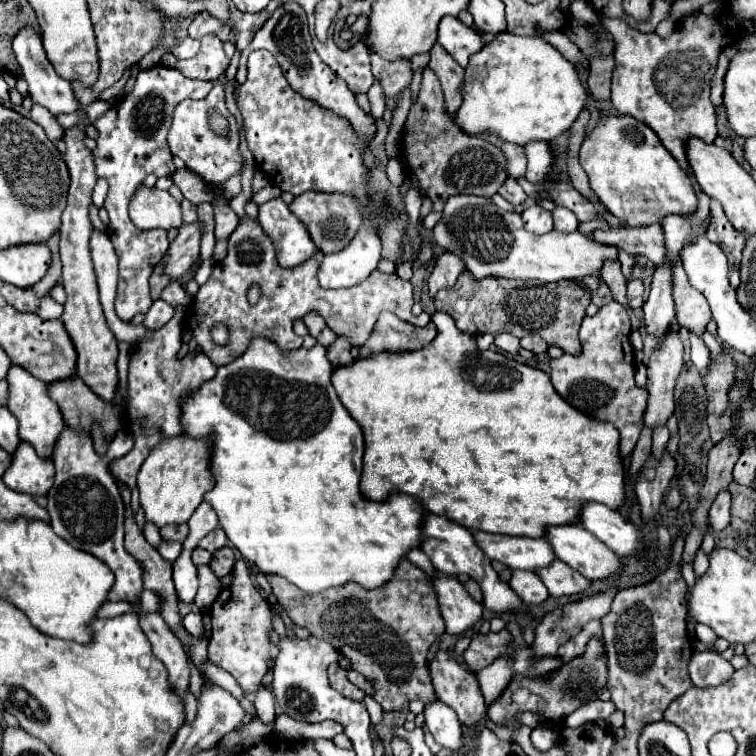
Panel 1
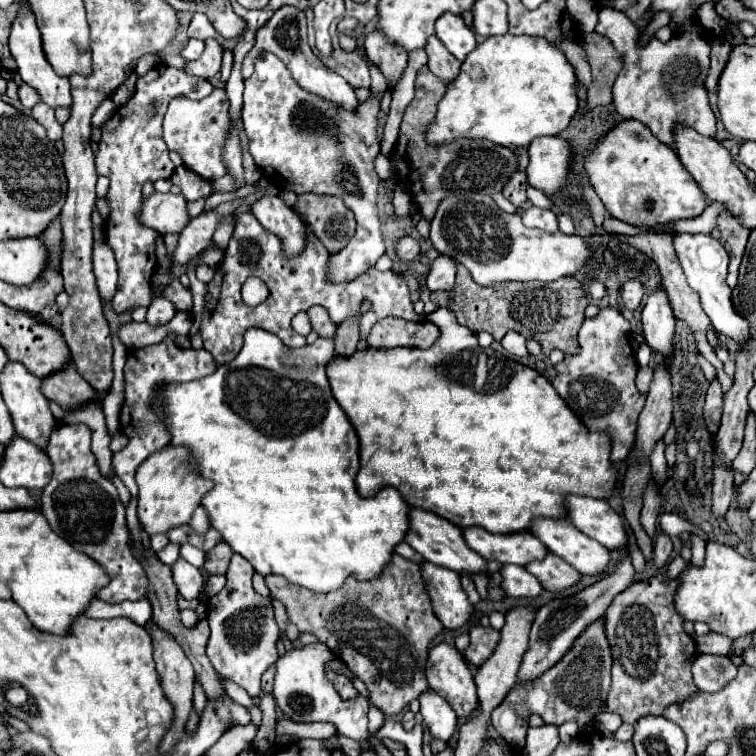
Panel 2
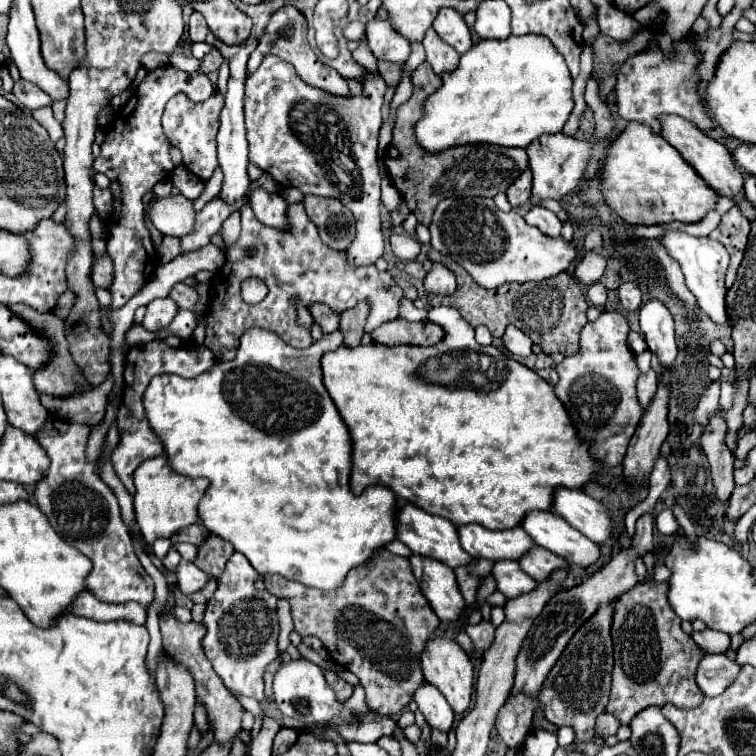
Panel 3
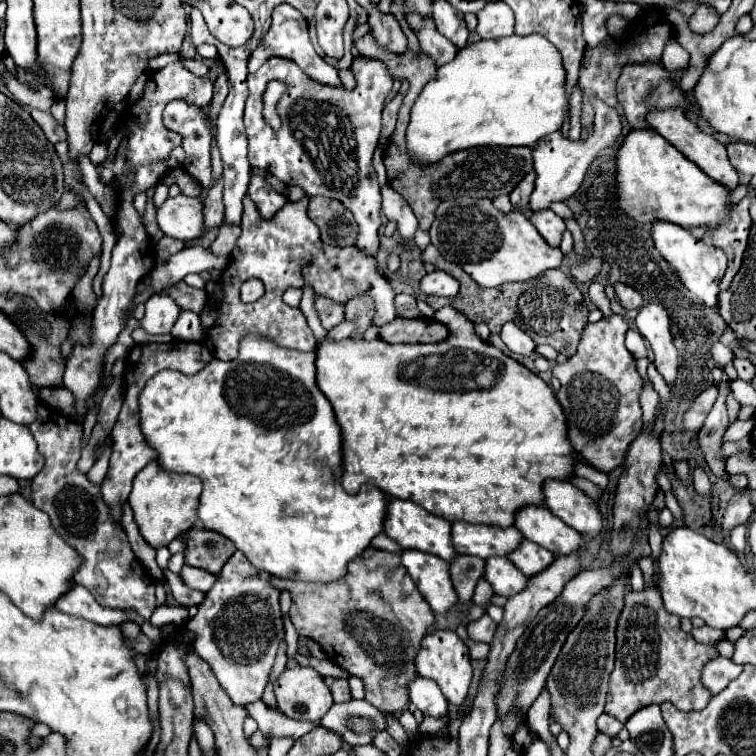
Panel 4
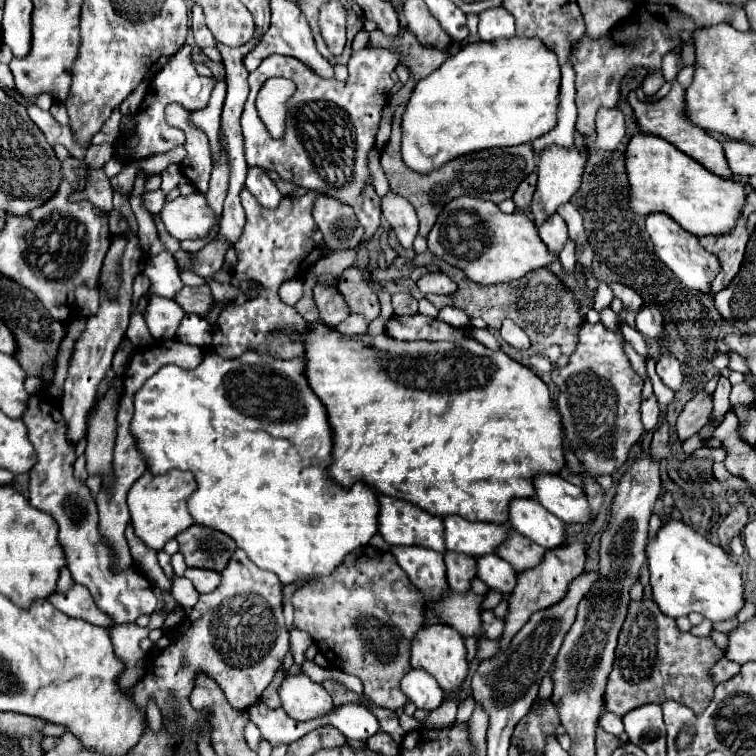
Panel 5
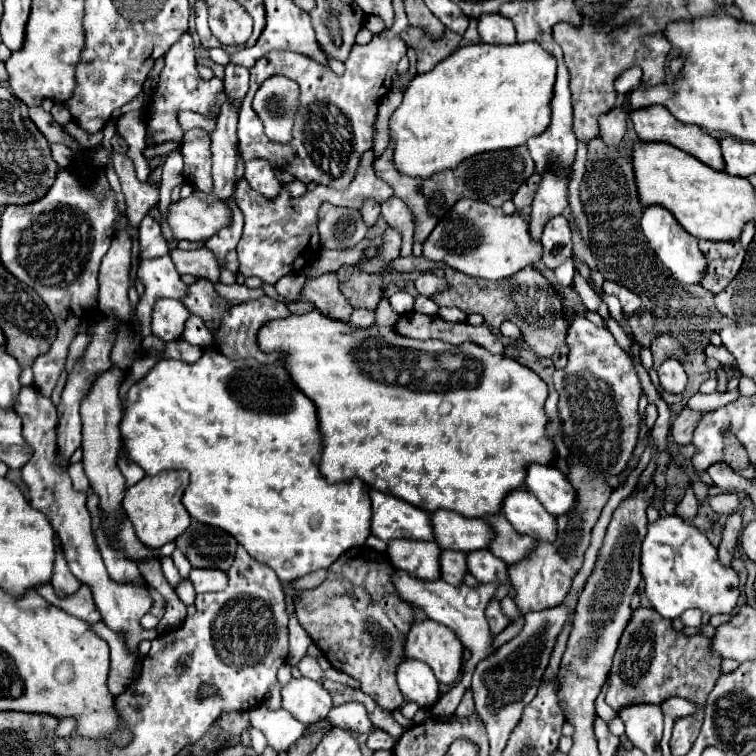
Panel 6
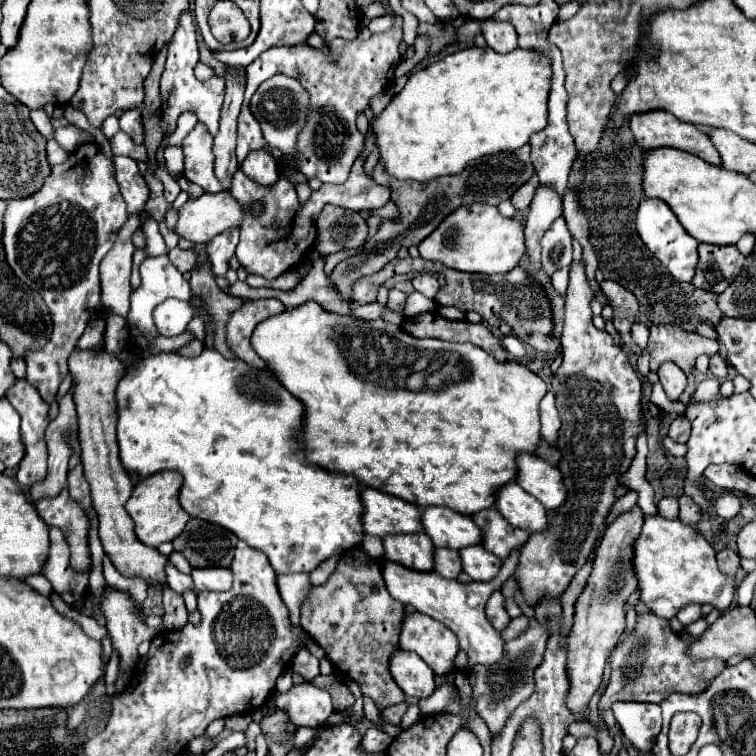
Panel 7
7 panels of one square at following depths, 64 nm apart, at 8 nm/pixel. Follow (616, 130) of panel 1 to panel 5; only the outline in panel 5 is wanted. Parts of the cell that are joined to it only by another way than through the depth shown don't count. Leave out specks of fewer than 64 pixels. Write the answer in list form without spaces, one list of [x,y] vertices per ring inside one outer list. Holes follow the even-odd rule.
[[[640,132],[628,144],[628,180],[632,184],[632,206],[636,206],[636,212],[642,216],[666,212],[684,230],[698,238],[730,234],[748,196],[744,182],[714,176],[666,140]]]

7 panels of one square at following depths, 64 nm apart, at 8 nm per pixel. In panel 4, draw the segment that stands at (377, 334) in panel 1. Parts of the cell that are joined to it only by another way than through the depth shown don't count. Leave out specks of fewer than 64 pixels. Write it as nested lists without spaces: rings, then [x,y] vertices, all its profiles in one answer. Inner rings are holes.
[[[394,318],[380,328],[380,338],[386,342],[442,342],[448,338],[448,328],[428,318]]]

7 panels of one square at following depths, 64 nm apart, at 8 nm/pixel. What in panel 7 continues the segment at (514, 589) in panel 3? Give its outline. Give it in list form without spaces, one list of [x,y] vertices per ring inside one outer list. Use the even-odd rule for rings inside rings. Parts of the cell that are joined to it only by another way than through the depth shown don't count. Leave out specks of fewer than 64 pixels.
[[[480,544],[460,548],[458,554],[462,560],[462,570],[472,580],[478,580],[478,582],[492,580],[502,566],[502,560],[498,556],[494,556],[492,552],[484,552],[484,548],[480,548]]]

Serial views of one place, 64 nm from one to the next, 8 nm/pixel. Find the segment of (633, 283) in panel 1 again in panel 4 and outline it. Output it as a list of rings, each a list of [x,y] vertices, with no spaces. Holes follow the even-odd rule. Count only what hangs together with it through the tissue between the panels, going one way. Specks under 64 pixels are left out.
[[[616,284],[614,286],[616,290],[616,296],[620,300],[620,304],[626,308],[626,310],[638,310],[642,306],[642,296],[634,290],[634,288],[628,288],[624,284]]]

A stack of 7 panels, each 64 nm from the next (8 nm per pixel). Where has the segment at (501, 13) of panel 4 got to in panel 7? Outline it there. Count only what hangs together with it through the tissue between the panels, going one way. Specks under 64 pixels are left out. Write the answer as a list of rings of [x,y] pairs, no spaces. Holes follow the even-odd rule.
[[[486,20],[484,28],[482,28],[482,36],[486,38],[488,46],[500,54],[506,54],[506,52],[512,52],[518,48],[516,30],[508,22]]]

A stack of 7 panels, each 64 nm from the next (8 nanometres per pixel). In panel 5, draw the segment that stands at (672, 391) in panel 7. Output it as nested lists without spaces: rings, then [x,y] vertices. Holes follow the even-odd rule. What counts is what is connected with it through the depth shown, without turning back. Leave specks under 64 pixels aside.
[[[662,354],[656,362],[656,372],[660,376],[660,380],[672,388],[674,392],[680,390],[682,382],[684,382],[684,376],[682,376],[682,368],[680,368],[680,362],[672,356],[672,354]]]

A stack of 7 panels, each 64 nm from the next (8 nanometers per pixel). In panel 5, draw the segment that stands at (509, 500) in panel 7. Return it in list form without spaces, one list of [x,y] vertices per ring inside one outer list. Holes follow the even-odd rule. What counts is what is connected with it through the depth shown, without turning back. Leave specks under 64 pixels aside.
[[[516,498],[510,502],[508,522],[520,534],[544,548],[564,544],[564,522],[550,514],[536,498]]]

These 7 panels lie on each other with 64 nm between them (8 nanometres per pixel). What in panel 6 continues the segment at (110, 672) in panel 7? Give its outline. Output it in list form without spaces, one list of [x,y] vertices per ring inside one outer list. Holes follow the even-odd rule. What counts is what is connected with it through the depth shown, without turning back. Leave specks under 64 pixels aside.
[[[104,622],[90,624],[94,634],[100,634],[110,644],[110,674],[108,674],[108,690],[112,696],[124,692],[124,688],[140,674],[140,656],[130,656],[120,634],[112,632]]]

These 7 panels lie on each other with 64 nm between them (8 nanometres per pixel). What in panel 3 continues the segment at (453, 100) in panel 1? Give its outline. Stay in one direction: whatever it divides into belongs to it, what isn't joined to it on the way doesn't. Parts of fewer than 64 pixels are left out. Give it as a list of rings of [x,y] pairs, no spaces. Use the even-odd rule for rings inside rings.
[[[430,28],[422,40],[424,50],[426,50],[426,62],[432,66],[432,70],[440,76],[442,72],[448,72],[452,68],[456,68],[460,54],[446,44],[440,36],[436,36],[436,30]]]

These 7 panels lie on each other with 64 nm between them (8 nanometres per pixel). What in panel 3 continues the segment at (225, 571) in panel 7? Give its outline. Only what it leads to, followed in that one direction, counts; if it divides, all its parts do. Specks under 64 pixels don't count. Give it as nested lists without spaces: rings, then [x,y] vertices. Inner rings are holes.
[[[186,560],[180,562],[180,568],[176,570],[176,578],[178,578],[178,588],[184,594],[202,590],[206,586],[206,582],[210,580],[210,576],[204,570],[200,570],[198,566],[194,566],[192,562],[186,562]]]

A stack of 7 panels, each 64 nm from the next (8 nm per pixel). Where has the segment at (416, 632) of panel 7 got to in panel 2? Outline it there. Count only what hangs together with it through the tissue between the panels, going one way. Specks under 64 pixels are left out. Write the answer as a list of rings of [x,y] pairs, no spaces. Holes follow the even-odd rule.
[[[440,642],[428,650],[426,678],[430,688],[452,706],[458,718],[468,718],[476,710],[478,696],[474,676],[464,654],[452,644]]]

